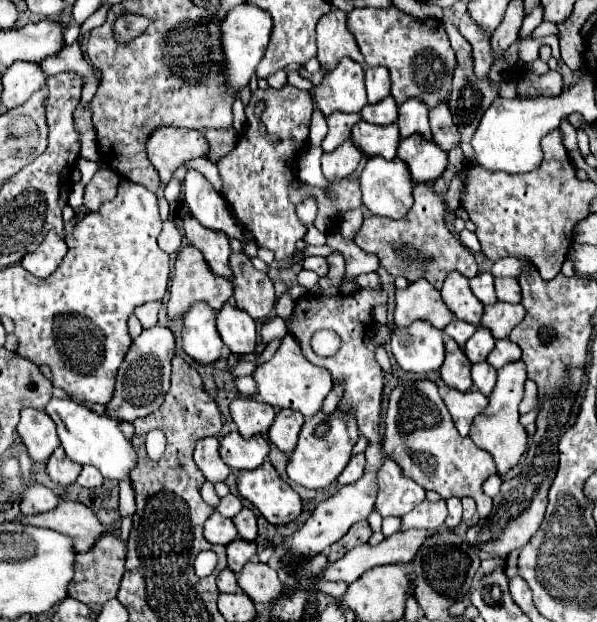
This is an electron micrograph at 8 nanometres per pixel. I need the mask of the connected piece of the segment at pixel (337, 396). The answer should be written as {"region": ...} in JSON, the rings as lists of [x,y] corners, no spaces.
{"region":[[[341,382],[334,385],[331,392],[328,394],[328,396],[324,400],[324,404],[322,405],[322,411],[333,412],[336,410],[339,401],[341,400],[343,395],[343,385]]]}

